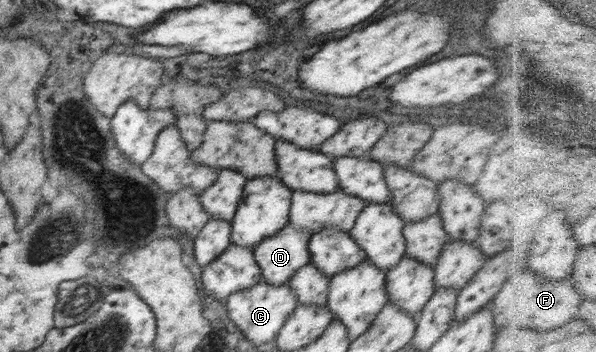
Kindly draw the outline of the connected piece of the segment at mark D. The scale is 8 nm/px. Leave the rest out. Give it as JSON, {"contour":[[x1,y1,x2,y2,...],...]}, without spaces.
{"contour":[[287,223,280,232,264,239,253,249,255,261,261,269,262,280,273,287,288,285,289,279,296,274,303,265,310,263,308,244,311,234,297,229,297,226]]}

